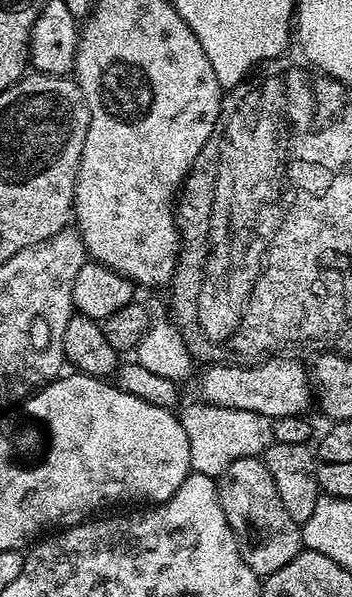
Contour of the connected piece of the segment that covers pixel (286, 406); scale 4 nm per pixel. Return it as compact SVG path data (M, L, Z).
M276 355L257 365L208 364L199 377L198 395L204 402L223 408L255 412L262 419L298 417L313 405L313 381L309 369L295 357Z

